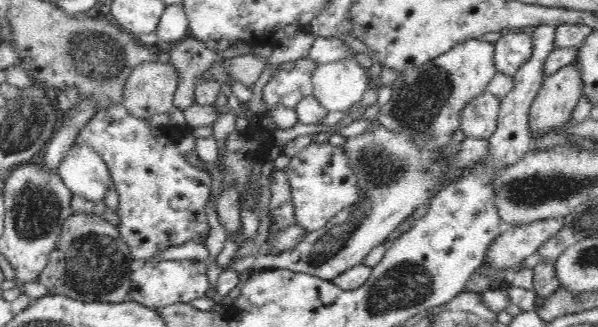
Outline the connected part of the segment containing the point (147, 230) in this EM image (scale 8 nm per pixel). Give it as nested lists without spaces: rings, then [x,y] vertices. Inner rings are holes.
[[[122,102],[108,106],[106,109],[99,109],[97,114],[91,118],[89,124],[83,126],[83,128],[79,130],[79,134],[77,134],[77,138],[75,138],[75,143],[77,143],[77,145],[85,143],[91,147],[95,147],[97,153],[101,154],[103,161],[107,163],[111,180],[119,196],[118,211],[116,212],[120,220],[118,231],[120,232],[121,238],[128,244],[130,256],[133,257],[136,266],[151,261],[153,256],[165,256],[170,247],[178,247],[185,244],[185,242],[197,243],[197,240],[199,240],[201,236],[205,236],[210,230],[205,206],[207,206],[211,194],[211,174],[207,169],[203,170],[202,168],[198,168],[198,166],[194,166],[194,164],[187,163],[187,152],[196,152],[195,141],[196,138],[189,134],[189,129],[186,127],[169,124],[161,128],[155,128],[149,123],[149,119],[131,115]]]

